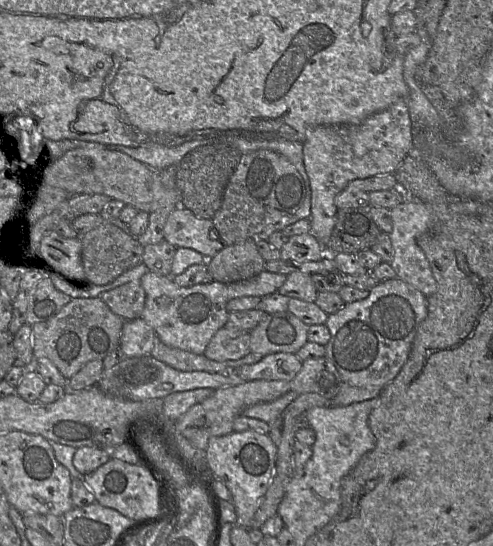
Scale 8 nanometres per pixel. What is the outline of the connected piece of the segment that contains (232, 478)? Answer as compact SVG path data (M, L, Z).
M253 430L209 438L205 450L210 472L222 481L233 496L238 525L250 529L250 522L274 475L277 448L267 434Z

